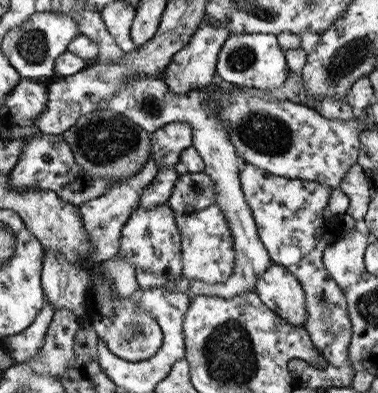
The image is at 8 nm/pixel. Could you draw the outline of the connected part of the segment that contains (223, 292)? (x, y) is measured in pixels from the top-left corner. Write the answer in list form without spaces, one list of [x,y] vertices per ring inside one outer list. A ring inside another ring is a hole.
[[[135,73],[135,76],[131,76],[123,82],[122,91],[110,100],[109,110],[127,117],[150,135],[161,130],[167,123],[179,123],[179,121],[183,121],[193,128],[193,147],[206,164],[204,172],[214,179],[217,188],[215,205],[222,209],[223,215],[230,223],[230,230],[233,232],[237,265],[234,267],[234,273],[223,283],[203,283],[191,279],[188,281],[190,291],[195,296],[217,295],[223,299],[234,298],[247,291],[255,291],[258,277],[270,269],[273,260],[258,234],[254,209],[247,204],[242,191],[240,170],[237,168],[238,151],[227,133],[226,124],[219,119],[218,111],[215,111],[215,99],[211,99],[209,93],[199,90],[183,95],[175,94],[171,92],[170,85],[167,85],[160,76],[153,77],[145,76],[145,73]]]

